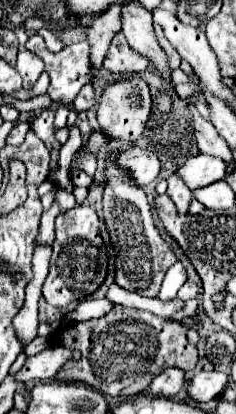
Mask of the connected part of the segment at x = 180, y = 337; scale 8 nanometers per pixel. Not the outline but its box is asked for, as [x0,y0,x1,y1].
[54,305,198,397]

